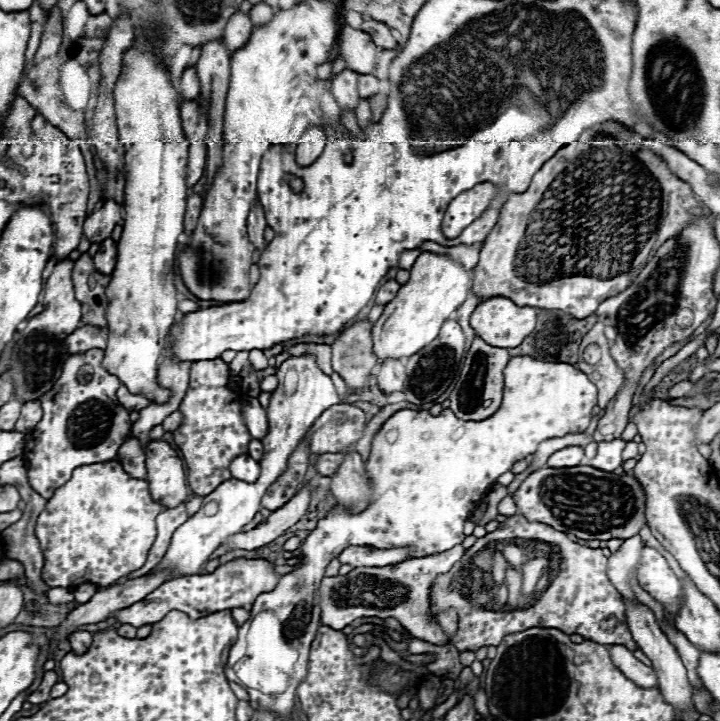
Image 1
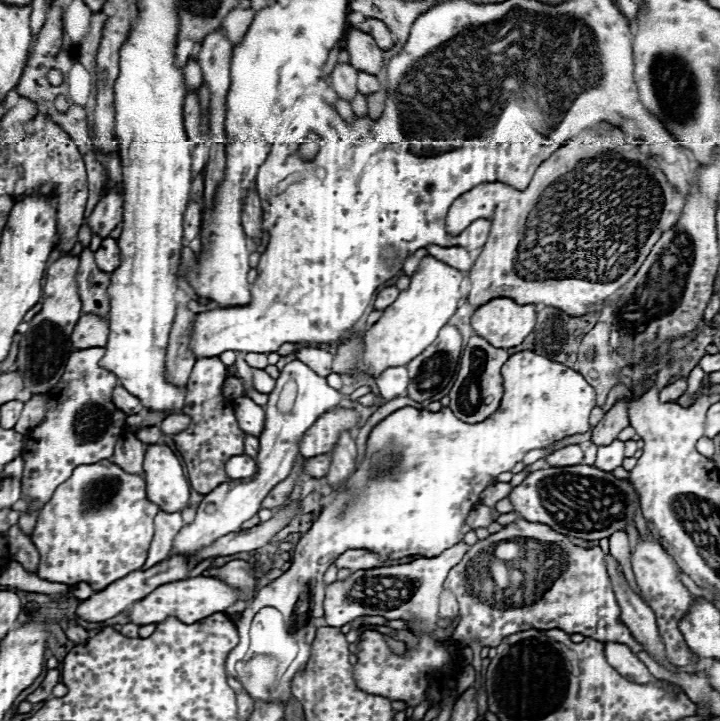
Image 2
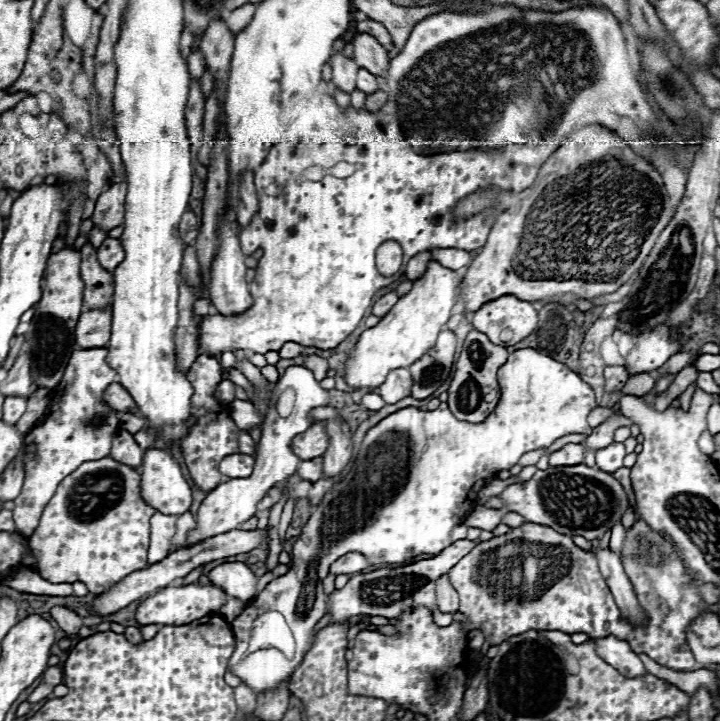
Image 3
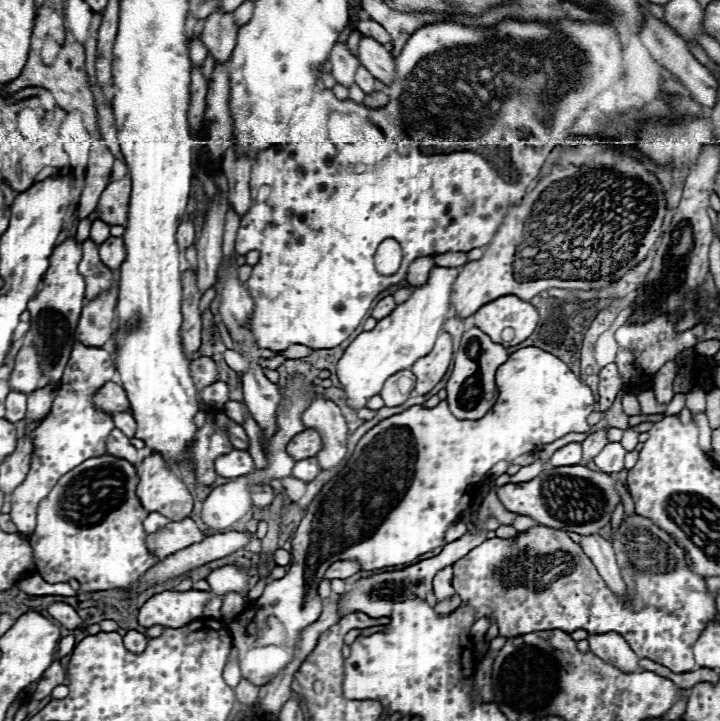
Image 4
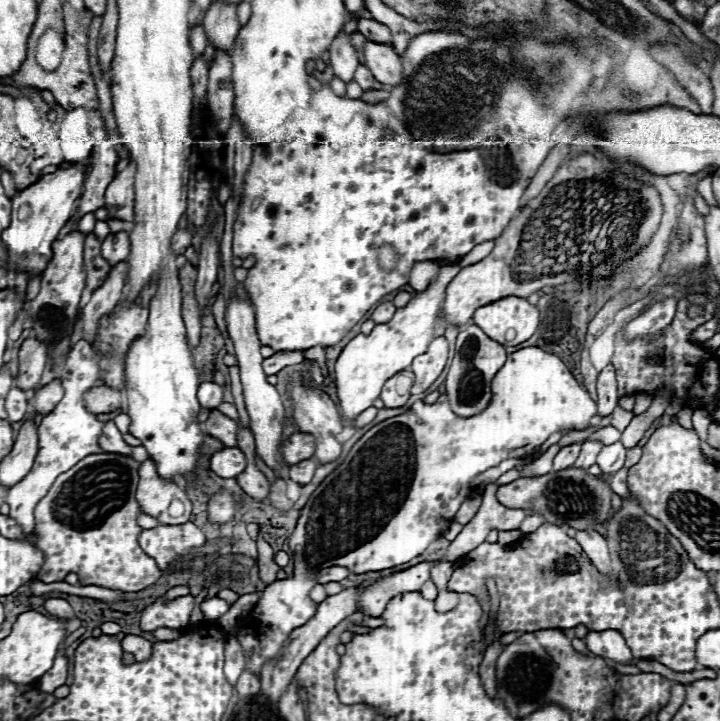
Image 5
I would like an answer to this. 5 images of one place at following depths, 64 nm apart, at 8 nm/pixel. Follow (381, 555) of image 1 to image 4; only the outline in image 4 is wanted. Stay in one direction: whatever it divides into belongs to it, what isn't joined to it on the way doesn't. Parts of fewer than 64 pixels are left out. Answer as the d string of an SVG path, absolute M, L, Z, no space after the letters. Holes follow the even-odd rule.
M344 560L344 562L334 562L334 564L326 570L324 578L326 578L326 580L334 580L334 578L344 580L344 578L352 576L354 572L358 572L358 562L348 562L348 560Z

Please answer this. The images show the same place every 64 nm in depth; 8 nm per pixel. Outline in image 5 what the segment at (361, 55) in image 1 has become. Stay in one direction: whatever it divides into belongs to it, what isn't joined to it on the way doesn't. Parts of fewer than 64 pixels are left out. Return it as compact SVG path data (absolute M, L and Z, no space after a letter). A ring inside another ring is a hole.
M368 40L364 46L364 58L378 82L388 86L398 86L402 82L402 62L390 44L376 44Z

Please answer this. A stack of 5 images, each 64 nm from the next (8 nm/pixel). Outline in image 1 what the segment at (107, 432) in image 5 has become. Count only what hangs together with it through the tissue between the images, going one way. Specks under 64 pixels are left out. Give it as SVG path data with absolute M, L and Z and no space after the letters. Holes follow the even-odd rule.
M128 438L120 448L116 460L122 464L122 468L134 476L134 478L146 478L146 466L144 466L144 446L136 438Z

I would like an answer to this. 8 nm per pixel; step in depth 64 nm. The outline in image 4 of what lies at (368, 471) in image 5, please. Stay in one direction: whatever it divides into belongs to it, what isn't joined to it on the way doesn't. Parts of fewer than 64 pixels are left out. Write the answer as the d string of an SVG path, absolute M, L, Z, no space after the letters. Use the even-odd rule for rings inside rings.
M536 346L516 350L498 368L496 388L500 388L500 394L496 398L494 410L486 412L486 416L480 420L454 418L448 410L446 400L442 400L434 408L410 406L402 414L394 414L378 422L360 438L346 466L334 476L334 480L324 484L324 488L306 508L306 516L292 536L292 566L288 574L280 580L268 582L264 594L254 602L254 606L246 608L234 622L228 624L234 646L240 654L240 668L244 678L254 682L256 686L262 686L292 660L292 648L300 630L316 622L322 612L322 600L318 598L316 590L330 564L340 560L356 560L360 564L360 570L380 570L412 562L420 554L444 546L446 530L454 522L458 522L462 510L466 508L462 504L468 504L472 498L470 490L474 488L474 484L482 484L482 478L496 462L514 460L520 454L534 452L544 444L566 436L568 432L590 430L586 418L596 410L592 390L550 352L538 350ZM270 616L276 616L284 624L286 644L248 646L258 638L262 624Z

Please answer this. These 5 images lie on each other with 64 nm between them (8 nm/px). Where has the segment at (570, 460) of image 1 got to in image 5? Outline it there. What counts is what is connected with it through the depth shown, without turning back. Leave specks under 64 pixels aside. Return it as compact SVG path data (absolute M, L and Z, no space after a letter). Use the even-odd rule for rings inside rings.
M570 444L570 446L564 446L556 458L554 458L554 470L566 470L574 464L574 460L578 458L578 452L580 452L580 444Z

